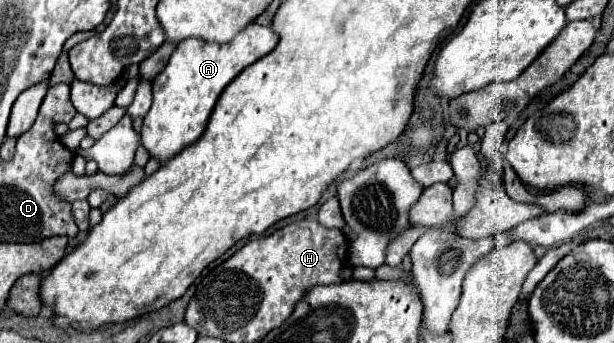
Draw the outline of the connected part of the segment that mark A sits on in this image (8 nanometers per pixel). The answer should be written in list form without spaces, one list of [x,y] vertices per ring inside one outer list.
[[[258,23],[248,25],[228,43],[202,43],[202,39],[182,41],[172,53],[168,65],[162,69],[162,73],[158,73],[156,81],[152,81],[154,101],[140,131],[142,145],[150,157],[166,163],[166,159],[172,159],[186,145],[194,143],[204,133],[208,117],[224,87],[248,65],[268,55],[276,43],[278,35],[270,27],[262,27]]]

